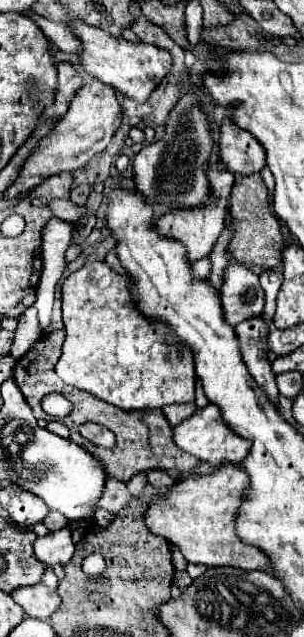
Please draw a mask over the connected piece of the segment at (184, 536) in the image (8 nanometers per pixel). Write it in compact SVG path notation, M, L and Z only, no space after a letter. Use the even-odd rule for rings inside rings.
M226 463L210 475L188 475L180 479L168 493L166 499L154 501L146 513L146 527L154 535L178 545L182 555L190 563L204 563L208 567L240 567L246 571L266 571L270 561L258 547L248 547L236 537L236 509L242 505L248 487L246 471L234 463Z

